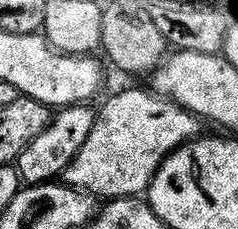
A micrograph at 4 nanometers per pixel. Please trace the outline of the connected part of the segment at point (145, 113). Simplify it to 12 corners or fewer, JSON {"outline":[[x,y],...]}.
{"outline":[[145,88],[106,98],[64,170],[94,198],[140,197],[202,131]]}

